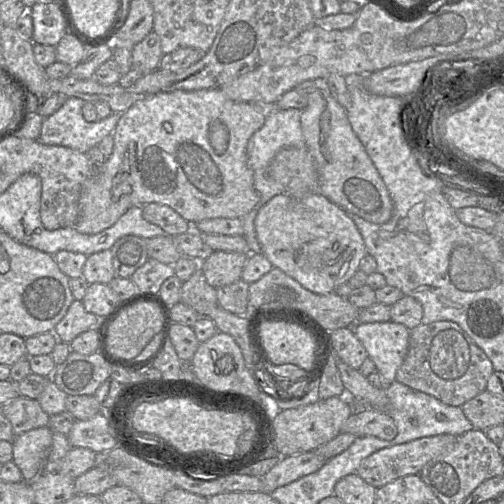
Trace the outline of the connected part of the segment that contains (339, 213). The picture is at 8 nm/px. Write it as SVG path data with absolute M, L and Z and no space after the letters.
M278 194L266 202L258 211L254 228L261 252L273 267L281 269L307 290L317 294L334 292L335 288L360 270L360 262L367 254L362 235L349 215L322 194L311 194L295 198Z

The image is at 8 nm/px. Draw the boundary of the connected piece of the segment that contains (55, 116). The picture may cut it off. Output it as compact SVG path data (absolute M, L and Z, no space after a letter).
M77 97L65 99L62 107L47 118L38 113L29 113L20 128L12 137L38 140L45 145L64 146L81 153L87 153L95 147L105 136L112 134L122 113L112 113L110 116L96 122L87 122L82 114L85 101Z

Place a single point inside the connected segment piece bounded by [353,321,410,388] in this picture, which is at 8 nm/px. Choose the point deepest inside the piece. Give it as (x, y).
(386, 343)

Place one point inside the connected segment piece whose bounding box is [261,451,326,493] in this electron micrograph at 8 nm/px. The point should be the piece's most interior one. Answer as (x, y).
(290, 468)

